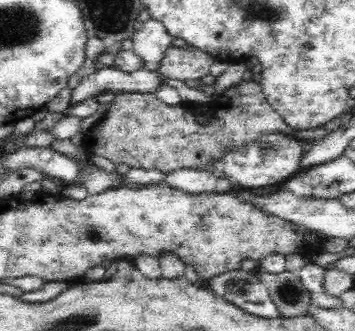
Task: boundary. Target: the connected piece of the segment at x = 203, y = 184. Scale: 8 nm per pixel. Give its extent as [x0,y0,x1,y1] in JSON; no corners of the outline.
[164,168,219,194]

